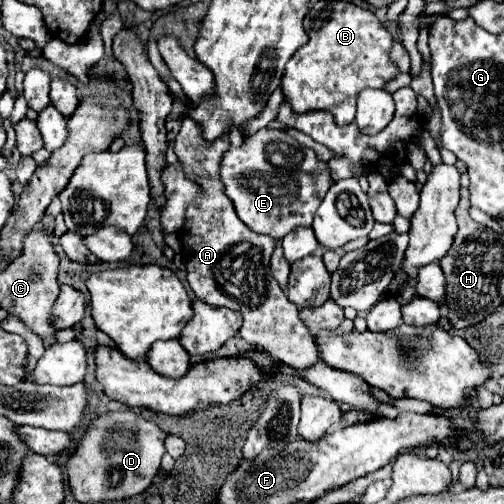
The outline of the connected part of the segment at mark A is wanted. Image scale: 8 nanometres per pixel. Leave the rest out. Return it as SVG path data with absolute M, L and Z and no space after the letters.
M182 120L174 152L182 162L186 176L198 182L202 188L202 196L188 206L182 228L188 284L200 300L212 306L226 306L242 312L244 324L240 328L240 336L254 348L272 352L276 360L294 370L310 368L316 364L316 360L320 360L314 338L300 320L300 310L290 304L270 270L270 256L276 248L276 242L270 236L252 232L244 222L240 222L232 202L222 190L218 166L222 154L228 148L230 136L222 136L220 140L212 140L212 144L208 144L208 140L200 140L200 128L196 128L194 120Z

